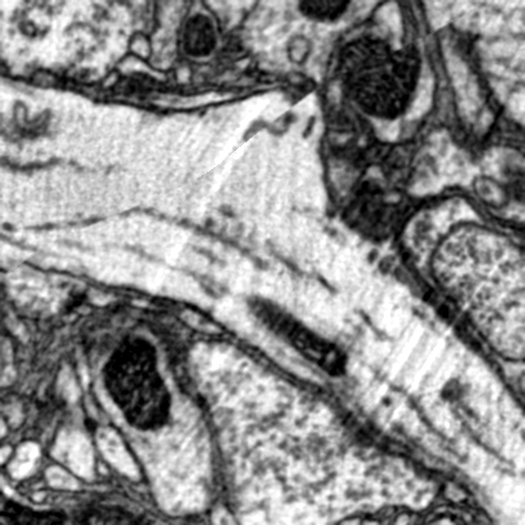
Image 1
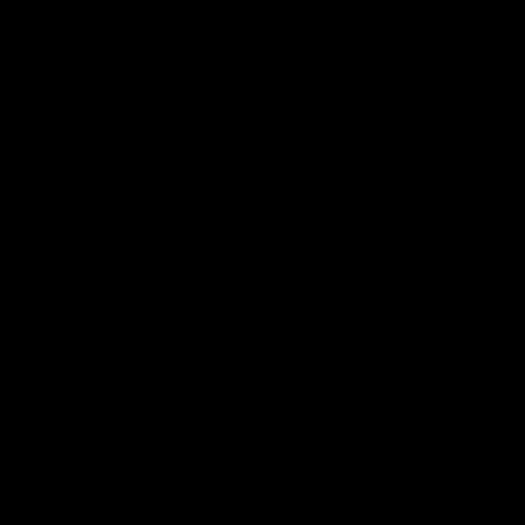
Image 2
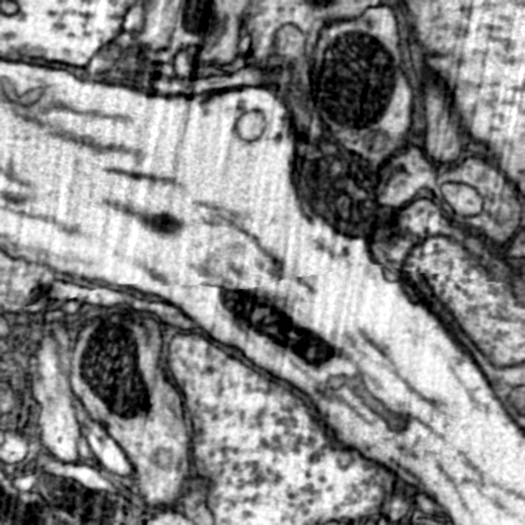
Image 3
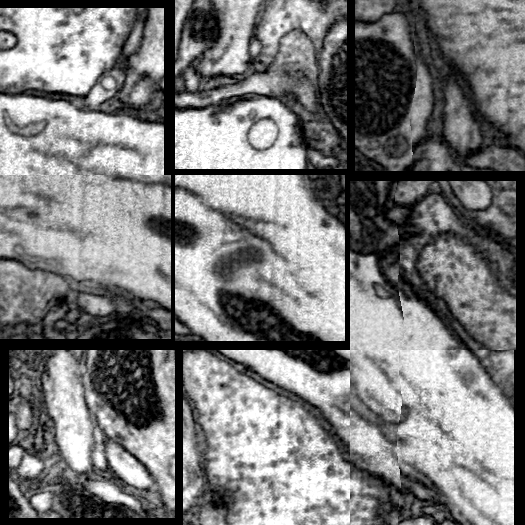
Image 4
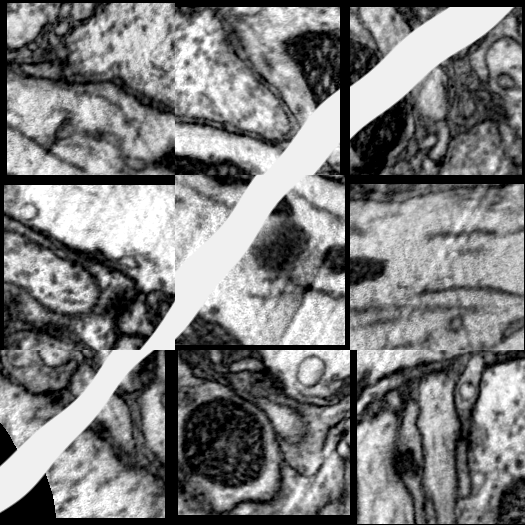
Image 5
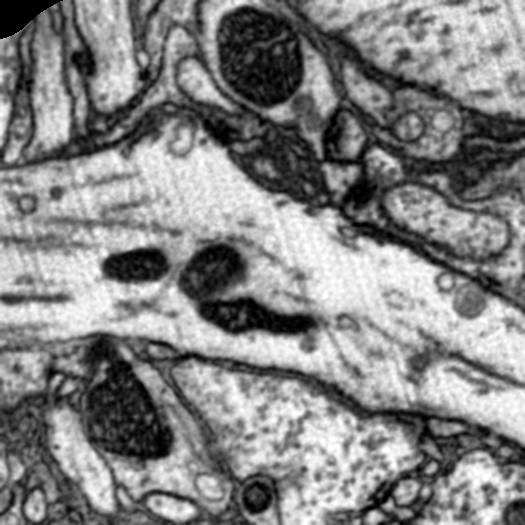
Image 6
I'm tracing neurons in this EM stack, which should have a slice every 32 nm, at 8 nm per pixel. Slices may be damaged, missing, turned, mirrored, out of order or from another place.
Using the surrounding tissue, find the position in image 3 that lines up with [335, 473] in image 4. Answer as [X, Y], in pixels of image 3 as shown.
[319, 460]

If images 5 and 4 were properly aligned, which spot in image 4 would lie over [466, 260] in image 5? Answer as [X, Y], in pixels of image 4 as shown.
[65, 193]

